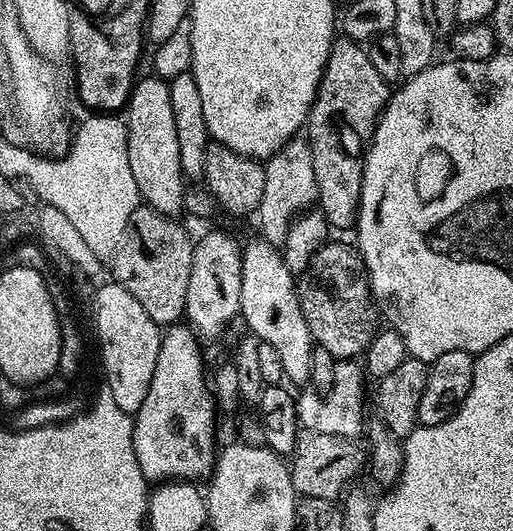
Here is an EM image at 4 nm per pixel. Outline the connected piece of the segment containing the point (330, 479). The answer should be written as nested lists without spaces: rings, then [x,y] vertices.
[[[300,430],[293,453],[289,456],[291,480],[296,496],[305,499],[338,500],[352,486],[351,478],[362,467],[364,470],[365,451],[362,446],[359,448],[357,444],[359,443],[350,438]]]

